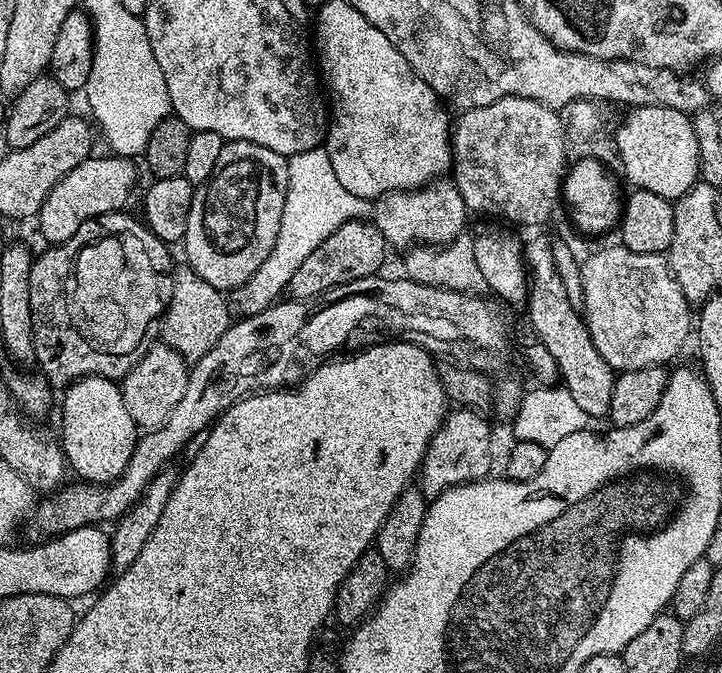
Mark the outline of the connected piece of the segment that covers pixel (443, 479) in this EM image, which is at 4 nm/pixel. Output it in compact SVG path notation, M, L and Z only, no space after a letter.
M456 406L445 415L440 429L428 443L424 462L418 473L418 487L425 497L441 496L459 484L469 484L472 480L482 480L492 468L492 428L481 413L471 408Z

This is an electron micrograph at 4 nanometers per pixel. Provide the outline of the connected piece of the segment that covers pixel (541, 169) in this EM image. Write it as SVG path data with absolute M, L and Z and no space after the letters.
M507 96L490 102L490 106L465 108L457 116L460 117L457 120L455 117L451 125L454 163L450 172L469 213L485 212L488 216L501 216L509 220L504 221L509 225L540 224L550 219L552 207L561 199L564 173L569 163L570 145L564 135L561 113L537 100Z

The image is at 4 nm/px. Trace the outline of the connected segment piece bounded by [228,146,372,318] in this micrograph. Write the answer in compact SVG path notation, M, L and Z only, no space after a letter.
M327 147L311 148L287 157L288 189L286 202L282 210L282 222L278 226L278 238L274 242L274 250L254 270L247 284L231 289L228 296L229 309L237 317L253 316L270 305L277 303L285 295L290 277L298 266L302 266L302 258L307 258L338 226L351 220L362 220L371 217L372 204L358 198L346 190L342 182L338 182L338 174L334 174L334 166L330 166L330 154Z

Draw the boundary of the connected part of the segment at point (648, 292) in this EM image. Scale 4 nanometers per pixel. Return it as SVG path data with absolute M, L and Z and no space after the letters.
M600 248L593 256L584 256L582 270L582 294L584 295L584 322L588 333L598 346L598 354L617 373L642 370L655 364L667 365L684 348L688 335L694 332L694 308L688 303L682 286L674 278L667 259L658 252L632 252L629 248Z

